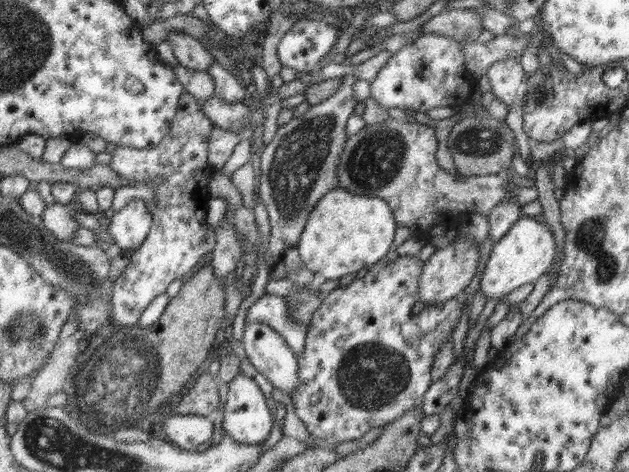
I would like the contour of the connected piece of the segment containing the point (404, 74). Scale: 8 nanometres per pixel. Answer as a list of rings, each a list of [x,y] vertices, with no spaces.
[[[425,33],[416,42],[406,44],[395,53],[371,82],[370,96],[382,108],[400,108],[426,113],[437,106],[464,109],[473,100],[476,78],[465,67],[460,43],[445,36]]]

